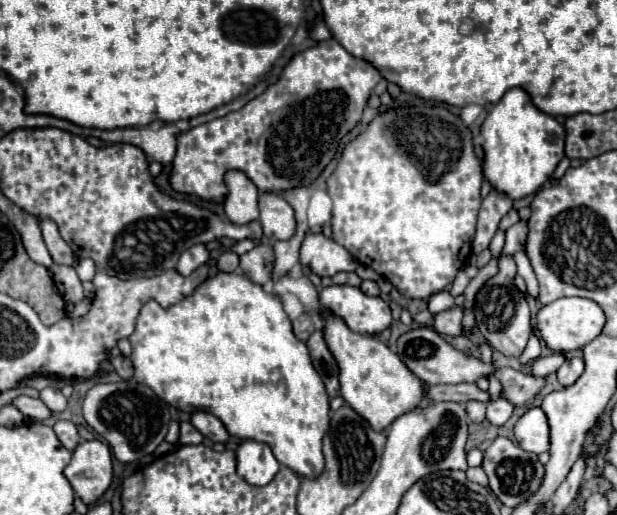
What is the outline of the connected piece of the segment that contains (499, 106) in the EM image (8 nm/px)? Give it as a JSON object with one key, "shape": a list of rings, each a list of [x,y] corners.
{"shape":[[[524,88],[508,90],[504,98],[492,106],[482,124],[482,138],[486,152],[484,176],[496,190],[510,198],[534,194],[564,158],[564,124],[538,110]]]}

